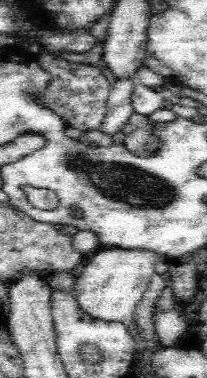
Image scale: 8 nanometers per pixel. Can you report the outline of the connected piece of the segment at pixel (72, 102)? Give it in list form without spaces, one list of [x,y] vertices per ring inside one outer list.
[[[42,52],[34,58],[40,67],[51,75],[50,83],[43,92],[36,92],[35,99],[56,114],[60,114],[68,126],[80,129],[80,132],[98,130],[107,112],[107,101],[112,85],[102,74],[101,66],[88,63],[72,63],[58,59],[48,52]]]

